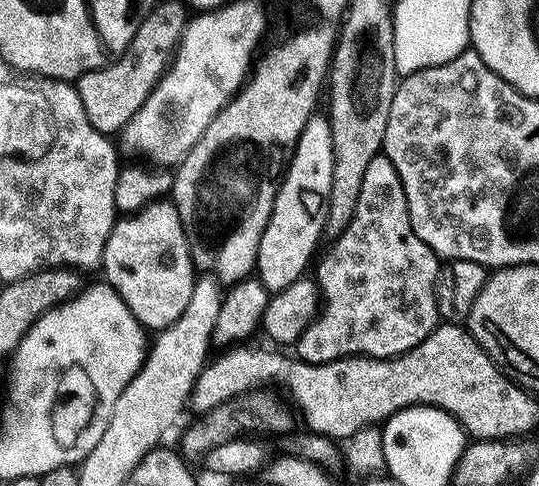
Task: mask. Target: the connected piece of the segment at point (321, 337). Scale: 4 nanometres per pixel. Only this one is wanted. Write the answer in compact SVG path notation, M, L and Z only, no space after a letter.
M386 155L377 156L373 159L373 163L369 163L369 168L365 174L365 183L361 183L361 199L357 199L357 211L351 223L351 228L339 237L334 238L332 245L335 246L327 254L325 254L326 252L322 254L322 257L324 256L323 262L321 262L322 257L318 262L318 265L320 265L317 284L321 294L321 308L319 316L304 331L303 337L298 343L298 360L305 362L306 365L327 365L330 361L341 361L348 357L375 357L379 361L390 361L392 357L404 357L406 353L413 351L421 343L425 343L425 339L429 339L429 335L433 335L433 331L439 328L441 318L438 311L437 289L441 258L419 238L417 231L413 231L413 223L409 215L409 203L403 190L401 175L397 175L397 167L393 167L393 163Z

